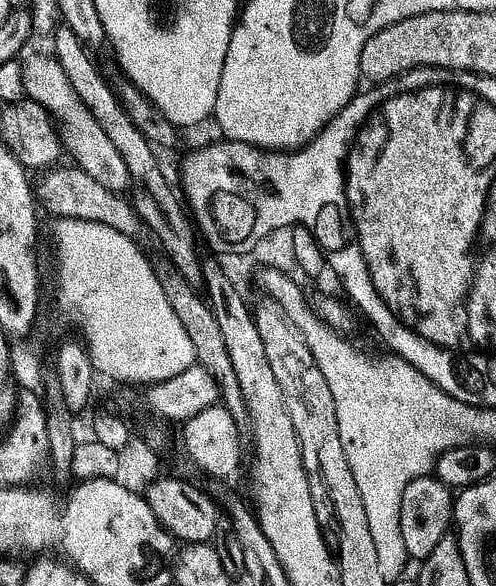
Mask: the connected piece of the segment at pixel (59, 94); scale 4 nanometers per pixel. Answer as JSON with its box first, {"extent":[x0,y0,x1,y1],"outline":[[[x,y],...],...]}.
{"extent":[22,56,133,195],"outline":[[[35,56],[26,60],[22,65],[24,74],[24,86],[26,97],[56,117],[58,121],[67,120],[73,122],[71,132],[62,135],[64,149],[69,156],[73,156],[76,167],[85,171],[91,178],[107,190],[116,195],[126,195],[127,190],[132,189],[133,183],[129,176],[129,168],[121,157],[121,152],[113,145],[113,140],[105,135],[104,129],[90,111],[81,109],[82,102],[76,96],[75,90],[68,82],[64,69],[61,68],[59,60],[53,56]]]}

